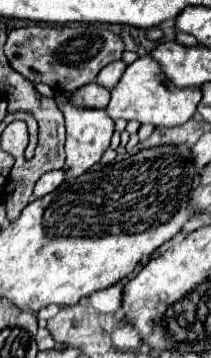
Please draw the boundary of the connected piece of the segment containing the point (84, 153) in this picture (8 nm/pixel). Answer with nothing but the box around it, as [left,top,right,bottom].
[55,92,114,177]

